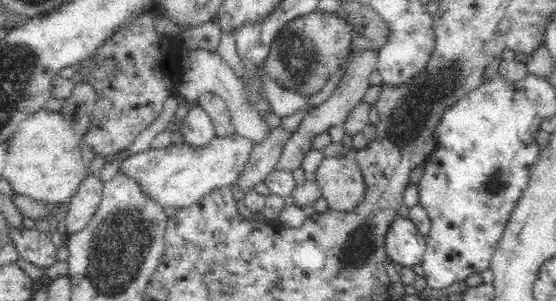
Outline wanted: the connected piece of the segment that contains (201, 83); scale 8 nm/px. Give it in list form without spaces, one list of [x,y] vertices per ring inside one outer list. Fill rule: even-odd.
[[[192,49],[192,53],[188,51],[187,54],[192,58],[192,69],[190,73],[183,74],[182,81],[180,81],[180,85],[176,89],[178,96],[184,97],[186,101],[191,102],[198,100],[199,96],[206,92],[218,95],[227,106],[235,127],[235,133],[246,138],[246,140],[250,140],[250,144],[253,146],[263,142],[269,136],[272,128],[250,103],[244,83],[226,65],[226,61],[218,53],[213,55],[211,51],[206,51],[206,49],[196,49],[196,51]]]

